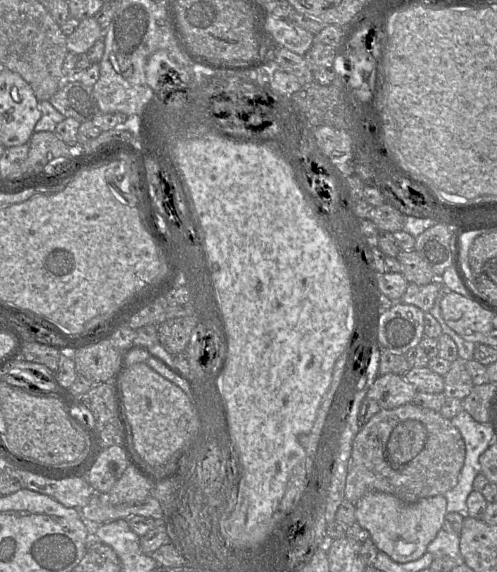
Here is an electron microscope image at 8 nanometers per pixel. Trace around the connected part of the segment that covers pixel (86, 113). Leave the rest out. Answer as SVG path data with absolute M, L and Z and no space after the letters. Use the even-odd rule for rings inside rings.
M69 82L49 100L65 118L74 118L80 123L91 121L101 111L94 97L93 87L83 83Z

